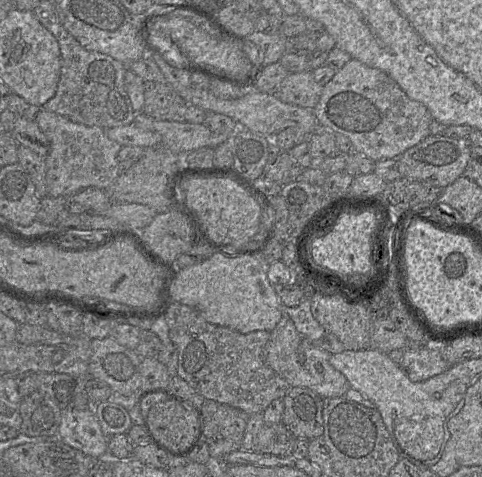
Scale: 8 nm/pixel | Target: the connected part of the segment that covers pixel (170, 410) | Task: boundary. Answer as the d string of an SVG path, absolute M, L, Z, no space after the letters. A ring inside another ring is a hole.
M167 399L150 408L147 421L152 437L172 452L186 451L199 434L196 414Z

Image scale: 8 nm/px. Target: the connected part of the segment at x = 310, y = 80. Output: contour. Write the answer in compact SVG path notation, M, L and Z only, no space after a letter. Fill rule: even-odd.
M312 71L289 73L275 94L286 103L314 109L320 100L323 86L315 81Z

